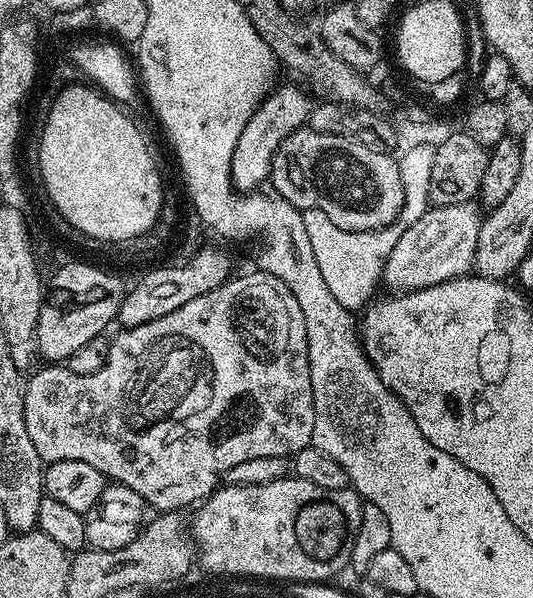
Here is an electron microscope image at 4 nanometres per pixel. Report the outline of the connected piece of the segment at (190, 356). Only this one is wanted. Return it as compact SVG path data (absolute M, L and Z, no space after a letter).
M254 273L243 274L240 278L235 276L222 282L220 286L213 288L213 292L205 292L205 296L189 300L189 304L181 304L181 308L177 308L177 312L169 312L169 316L149 320L149 324L120 329L120 334L110 339L107 363L101 368L101 372L93 372L93 376L77 376L77 372L67 369L63 364L47 364L44 365L44 370L36 369L26 379L23 388L23 415L29 440L33 440L33 448L37 448L44 463L81 460L84 464L93 464L93 468L97 468L97 472L104 474L112 483L133 488L133 492L144 498L152 511L183 512L186 511L186 506L194 507L213 493L226 479L229 468L242 464L245 460L257 460L257 456L294 456L311 445L315 405L313 380L309 376L305 316L301 316L301 304L297 304L297 296L289 292L284 282L277 280L272 274Z

